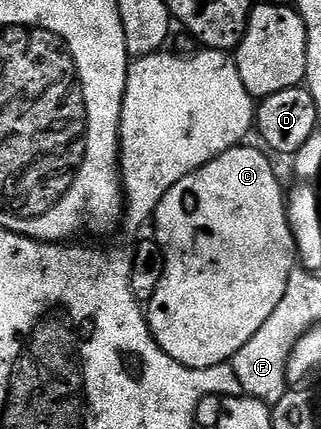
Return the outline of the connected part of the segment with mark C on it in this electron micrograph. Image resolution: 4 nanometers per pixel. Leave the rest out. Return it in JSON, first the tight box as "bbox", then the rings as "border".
{"bbox":[147,143,297,369],"border":[[[241,143],[235,149],[218,155],[198,171],[186,175],[186,179],[182,179],[182,183],[174,183],[174,187],[170,187],[170,191],[166,191],[162,203],[158,203],[154,214],[154,226],[156,225],[154,239],[164,252],[164,278],[158,291],[154,291],[152,300],[147,302],[148,326],[158,347],[162,347],[162,351],[166,351],[166,355],[170,355],[170,359],[191,369],[205,369],[231,362],[238,347],[243,347],[254,336],[254,331],[258,331],[258,327],[262,327],[262,323],[266,323],[266,319],[270,319],[274,307],[278,307],[282,295],[286,295],[288,280],[294,268],[294,258],[297,256],[296,240],[292,238],[292,232],[288,226],[286,193],[285,190],[280,190],[280,181],[276,178],[275,167],[272,166],[271,159],[273,160],[273,158],[263,148],[260,149],[251,149],[248,143]]]}

